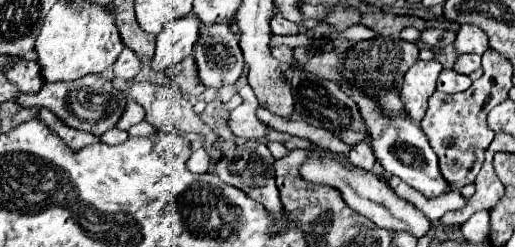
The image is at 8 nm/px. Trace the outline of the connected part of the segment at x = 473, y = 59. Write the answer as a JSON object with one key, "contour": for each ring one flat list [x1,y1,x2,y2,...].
{"contour":[[464,54,456,58,454,70,462,72,462,74,472,74,474,70,480,68,480,54]]}

